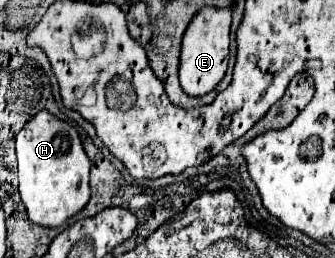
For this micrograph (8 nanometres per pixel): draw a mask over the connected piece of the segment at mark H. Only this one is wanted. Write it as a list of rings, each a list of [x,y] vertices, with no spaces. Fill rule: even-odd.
[[[39,111],[17,133],[19,159],[19,193],[27,215],[43,227],[59,227],[77,215],[89,201],[89,169],[91,161],[83,151],[79,133],[49,111]]]

